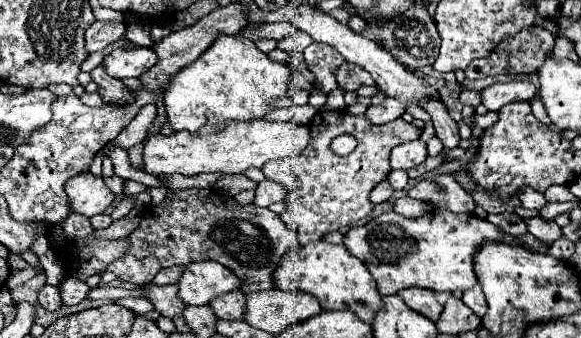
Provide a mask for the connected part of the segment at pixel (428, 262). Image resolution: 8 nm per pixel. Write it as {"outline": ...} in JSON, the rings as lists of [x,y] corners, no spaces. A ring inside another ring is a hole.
{"outline":[[[431,210],[421,218],[409,220],[397,212],[381,214],[363,226],[345,234],[345,248],[365,262],[383,296],[397,294],[403,288],[419,286],[441,292],[473,288],[479,280],[475,274],[475,254],[485,242],[519,244],[531,252],[547,252],[549,246],[531,232],[513,236],[475,214],[453,214],[449,210]]]}

